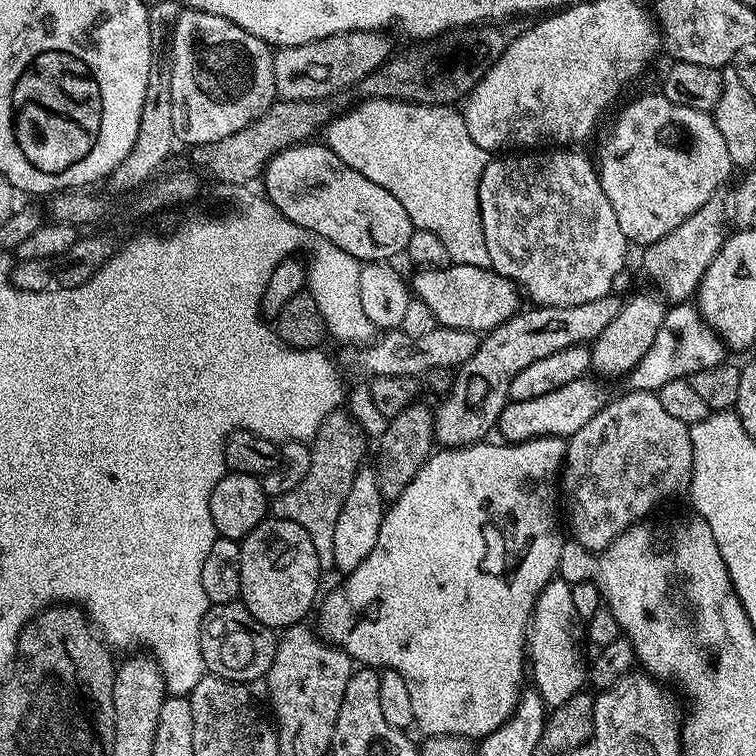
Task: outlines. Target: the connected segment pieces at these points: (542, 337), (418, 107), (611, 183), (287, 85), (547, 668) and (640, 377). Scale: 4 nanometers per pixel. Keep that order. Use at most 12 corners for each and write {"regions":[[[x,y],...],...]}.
{"regions":[[[621,303],[528,306],[455,369],[445,449],[487,441],[530,362],[591,345]],[[446,104],[354,105],[354,167],[489,267],[490,156]],[[640,96],[598,171],[629,245],[670,234],[734,165],[715,119]],[[383,31],[273,55],[281,100],[327,100],[393,55]],[[567,580],[539,592],[528,662],[547,707],[583,689],[584,624]],[[688,302],[627,373],[634,392],[725,363],[724,341]]]}

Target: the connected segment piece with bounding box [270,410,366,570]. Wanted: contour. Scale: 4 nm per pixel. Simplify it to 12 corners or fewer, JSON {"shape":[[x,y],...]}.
{"shape":[[344,410],[310,441],[306,478],[270,504],[334,565],[334,522],[365,463],[365,434]]}

